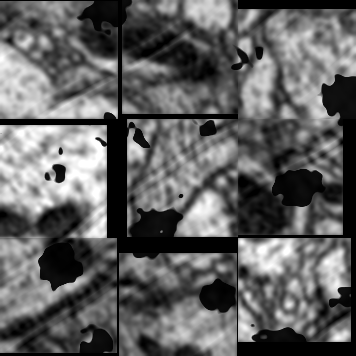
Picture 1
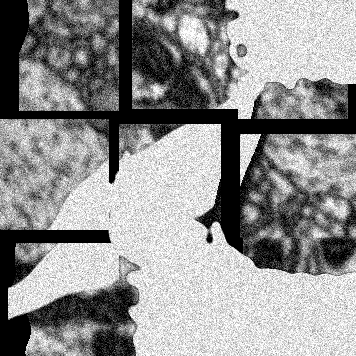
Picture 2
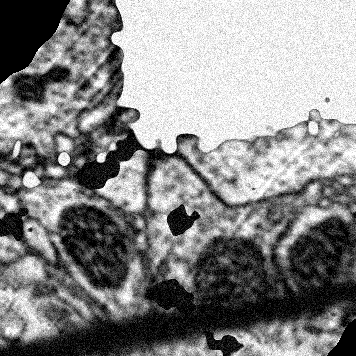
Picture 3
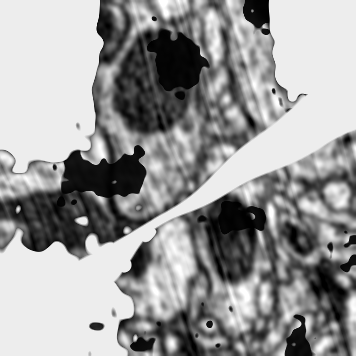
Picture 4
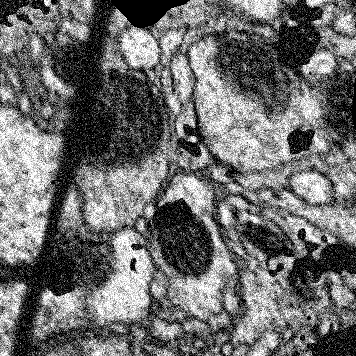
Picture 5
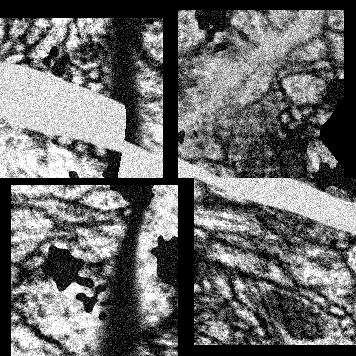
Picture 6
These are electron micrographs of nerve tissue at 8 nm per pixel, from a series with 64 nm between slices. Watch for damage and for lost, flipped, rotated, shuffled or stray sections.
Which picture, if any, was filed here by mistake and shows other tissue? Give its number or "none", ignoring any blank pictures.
6

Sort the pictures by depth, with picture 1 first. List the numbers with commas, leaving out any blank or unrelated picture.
1, 2, 3, 4, 5

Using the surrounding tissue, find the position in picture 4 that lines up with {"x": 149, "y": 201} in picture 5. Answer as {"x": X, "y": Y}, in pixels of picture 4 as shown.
{"x": 189, "y": 175}

